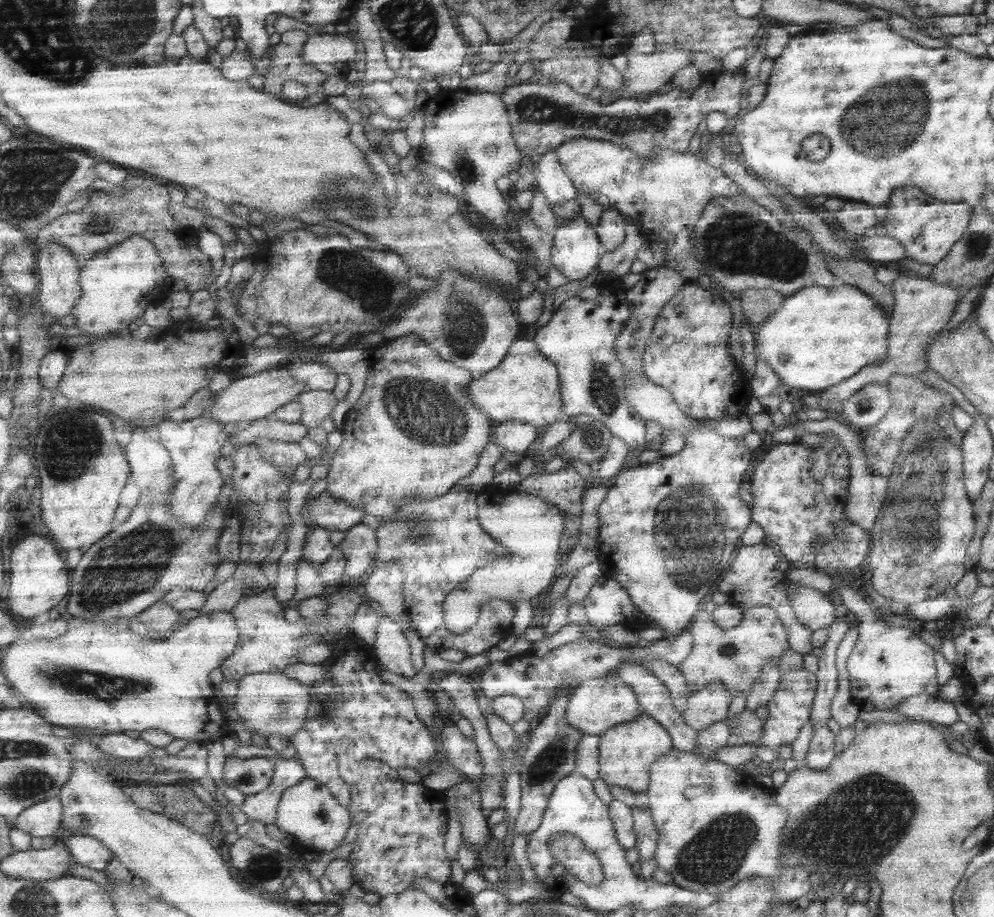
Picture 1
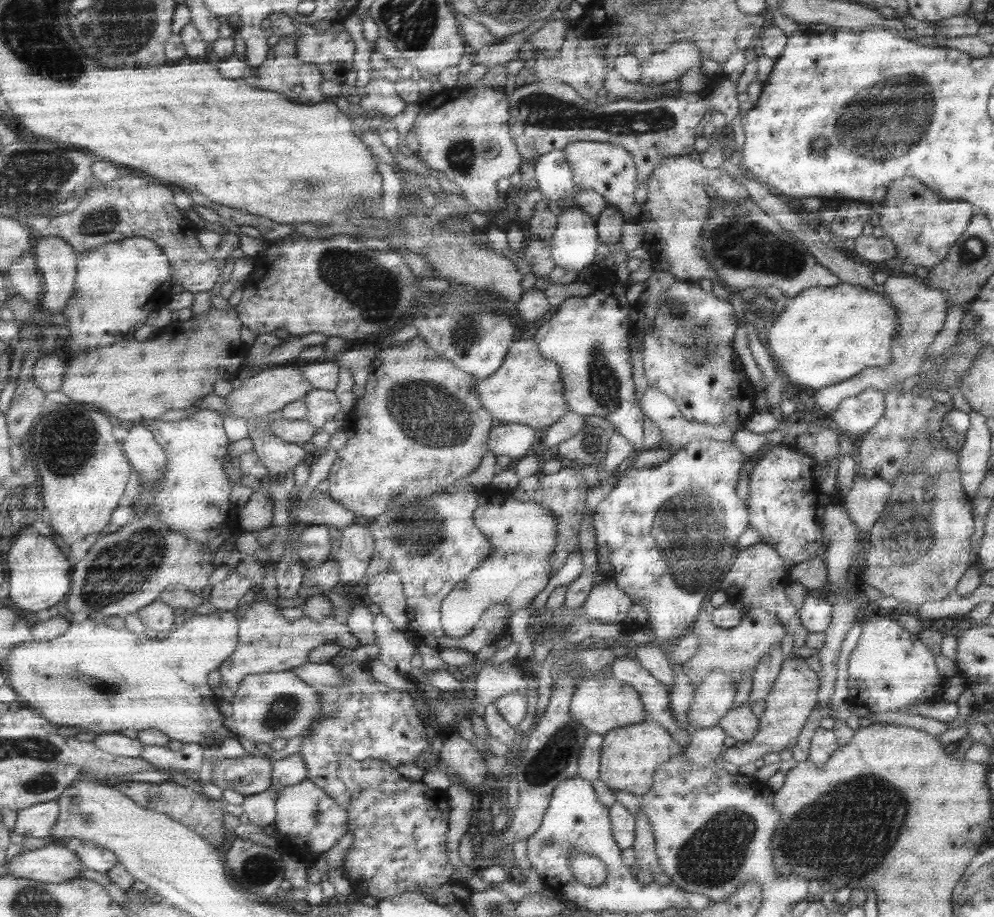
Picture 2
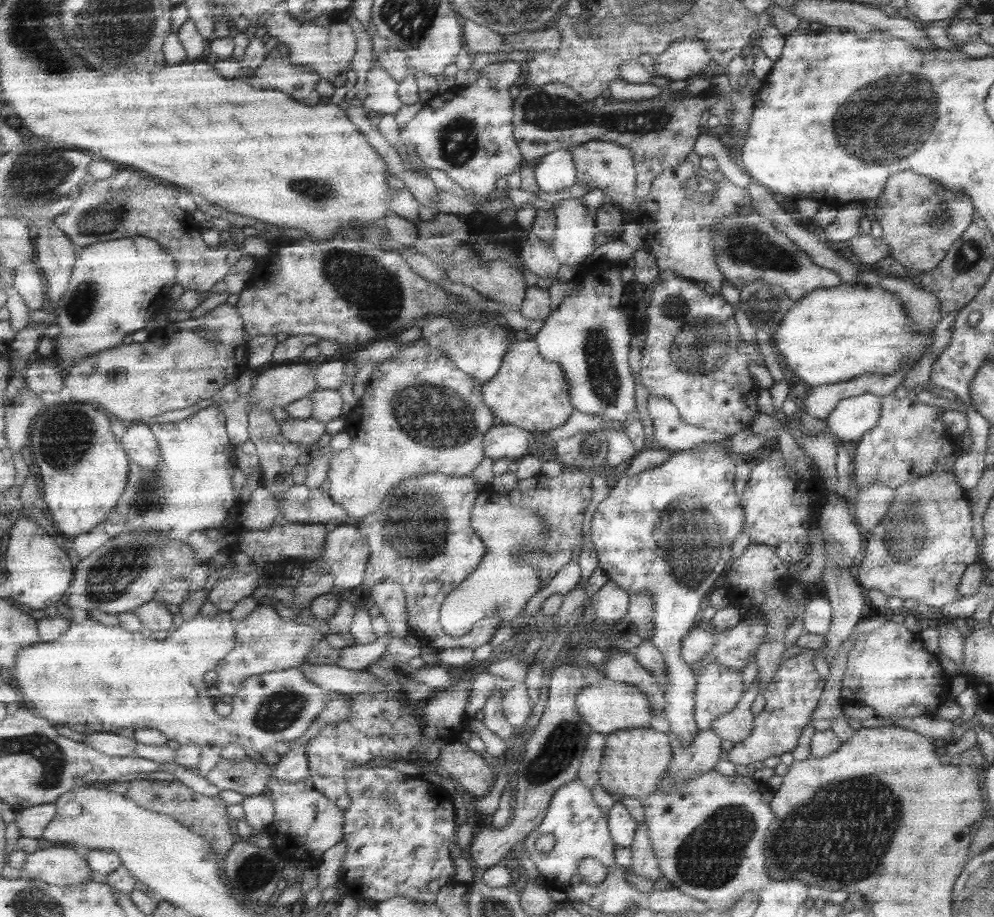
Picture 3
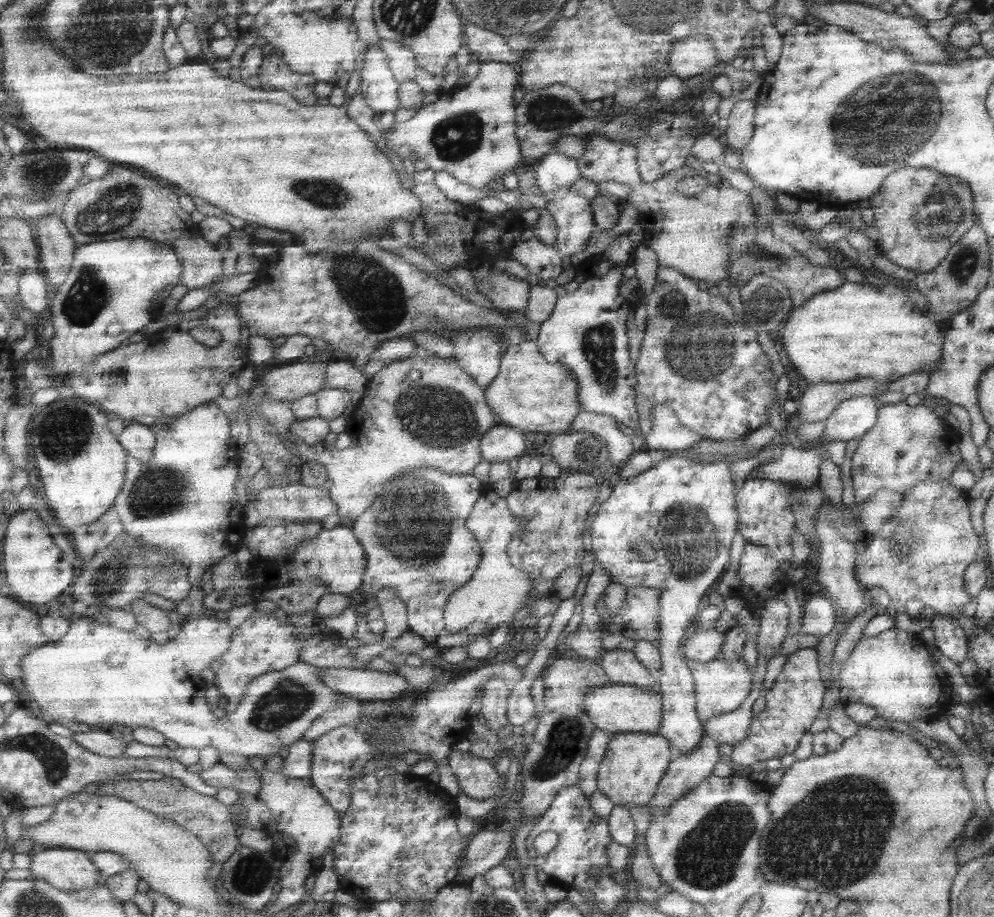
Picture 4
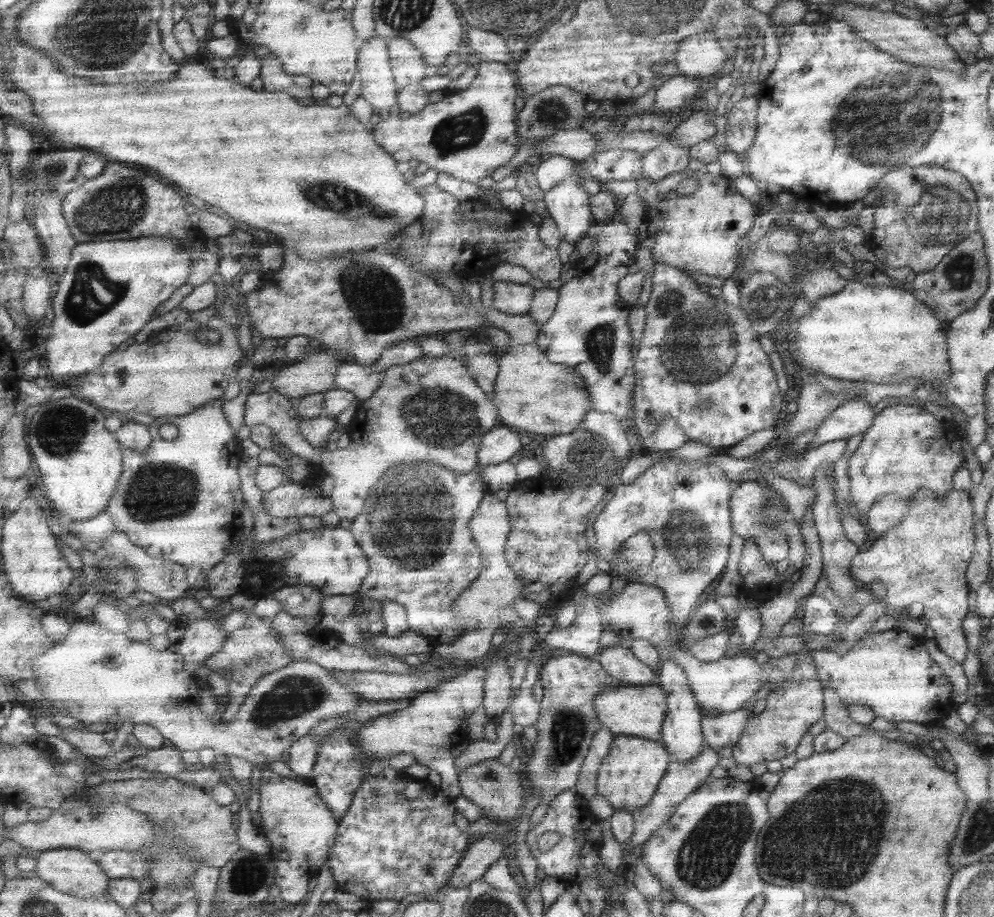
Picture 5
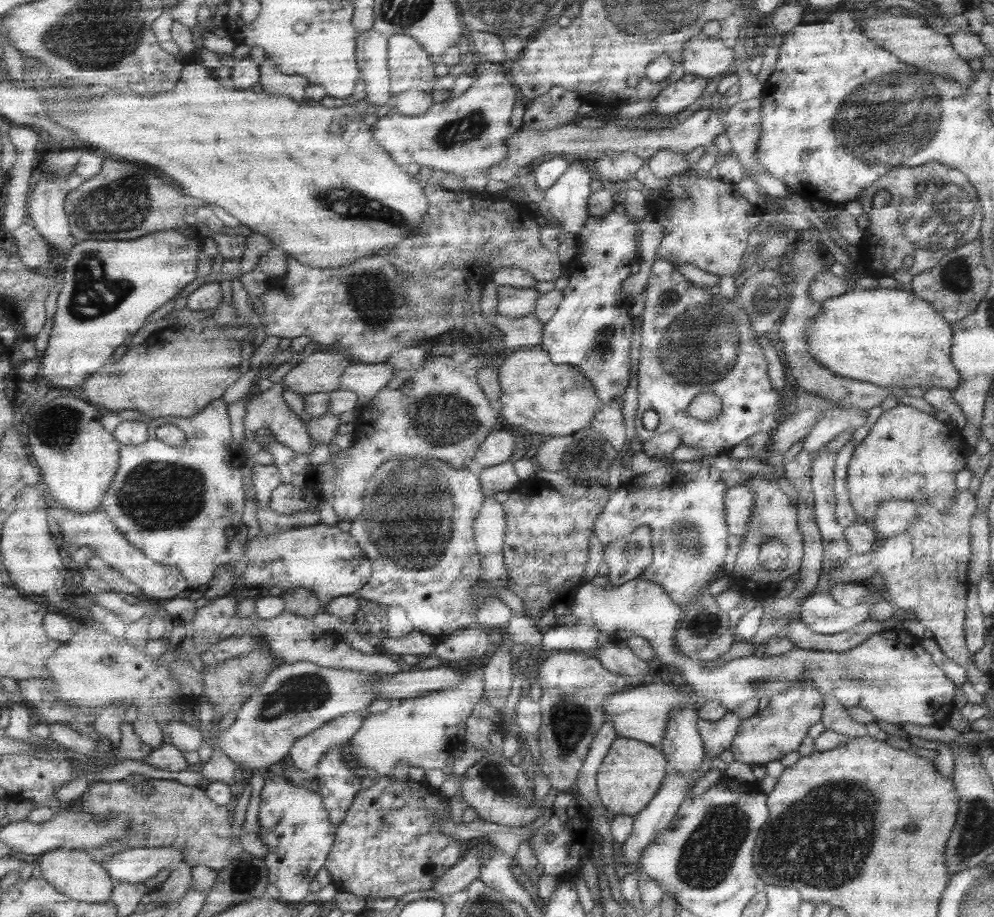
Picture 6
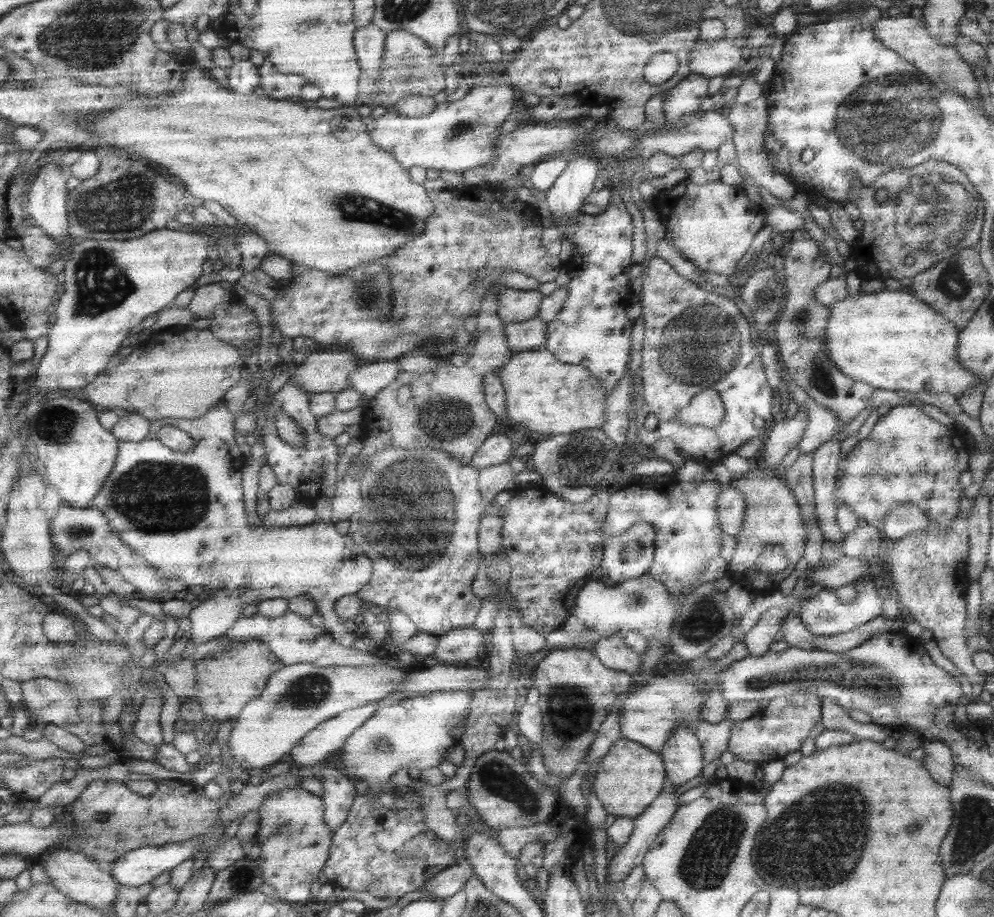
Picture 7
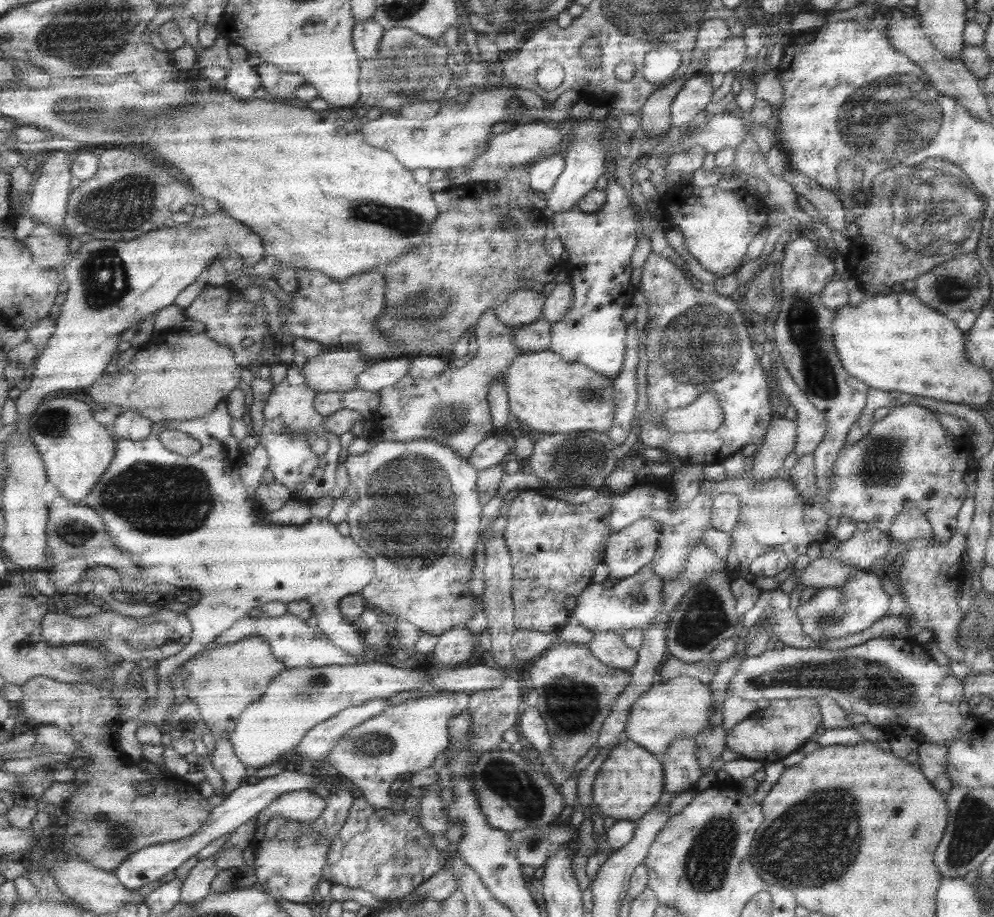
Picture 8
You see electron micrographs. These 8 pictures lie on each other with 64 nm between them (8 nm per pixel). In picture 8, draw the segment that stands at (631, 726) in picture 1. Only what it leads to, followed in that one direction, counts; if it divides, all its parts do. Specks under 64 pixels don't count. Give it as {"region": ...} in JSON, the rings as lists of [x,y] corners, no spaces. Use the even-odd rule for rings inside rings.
{"region":[[[626,739],[616,744],[601,763],[593,780],[591,798],[603,817],[637,821],[658,802],[663,792],[661,763],[653,753]]]}

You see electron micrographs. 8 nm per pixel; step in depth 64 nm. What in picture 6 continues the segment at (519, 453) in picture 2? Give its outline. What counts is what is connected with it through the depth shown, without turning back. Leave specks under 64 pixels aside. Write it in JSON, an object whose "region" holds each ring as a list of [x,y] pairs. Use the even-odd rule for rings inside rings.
{"region":[[[503,429],[493,430],[481,442],[473,461],[466,466],[472,472],[478,472],[482,468],[507,461],[514,452],[513,435]]]}

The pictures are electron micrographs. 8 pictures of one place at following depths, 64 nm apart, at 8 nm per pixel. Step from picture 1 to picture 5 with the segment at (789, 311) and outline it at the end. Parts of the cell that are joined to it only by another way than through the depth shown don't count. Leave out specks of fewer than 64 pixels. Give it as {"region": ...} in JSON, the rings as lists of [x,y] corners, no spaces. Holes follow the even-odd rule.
{"region":[[[849,279],[844,287],[835,294],[826,295],[817,299],[811,304],[811,311],[798,318],[794,327],[794,342],[792,342],[792,350],[789,350],[793,358],[793,362],[801,362],[801,369],[807,368],[808,371],[815,370],[814,373],[821,373],[835,380],[844,380],[849,382],[862,381],[873,384],[897,384],[910,378],[920,378],[927,385],[932,382],[942,382],[944,378],[950,374],[948,365],[948,354],[946,349],[946,323],[940,321],[927,306],[918,302],[914,295],[903,289],[888,287],[885,285],[861,284],[855,279]]]}

